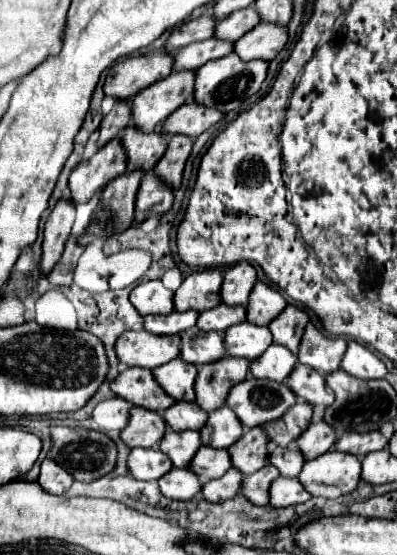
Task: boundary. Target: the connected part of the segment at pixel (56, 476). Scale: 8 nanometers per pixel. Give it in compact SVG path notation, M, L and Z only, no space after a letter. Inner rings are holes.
M44 459L42 461L38 483L48 493L52 493L52 495L64 495L70 489L72 481L74 479L70 477L70 473L66 473L56 461L52 461L52 459Z

